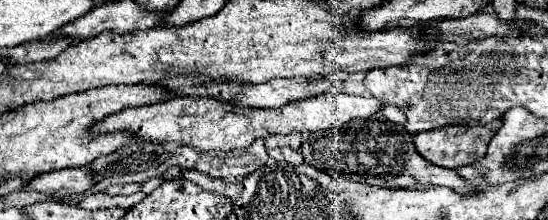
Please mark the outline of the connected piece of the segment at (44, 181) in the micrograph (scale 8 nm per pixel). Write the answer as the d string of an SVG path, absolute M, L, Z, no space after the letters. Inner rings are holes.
M68 168L38 176L30 182L30 186L48 196L84 194L94 186L94 176L88 172L88 168Z

